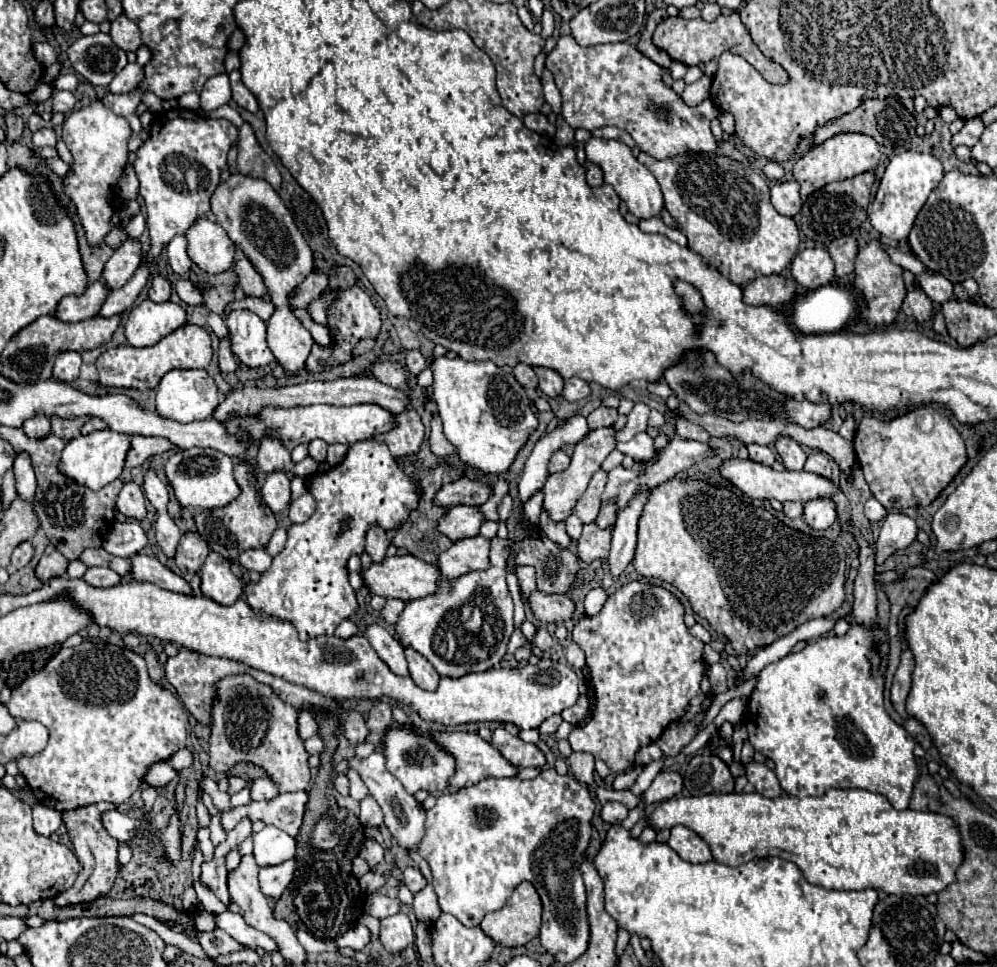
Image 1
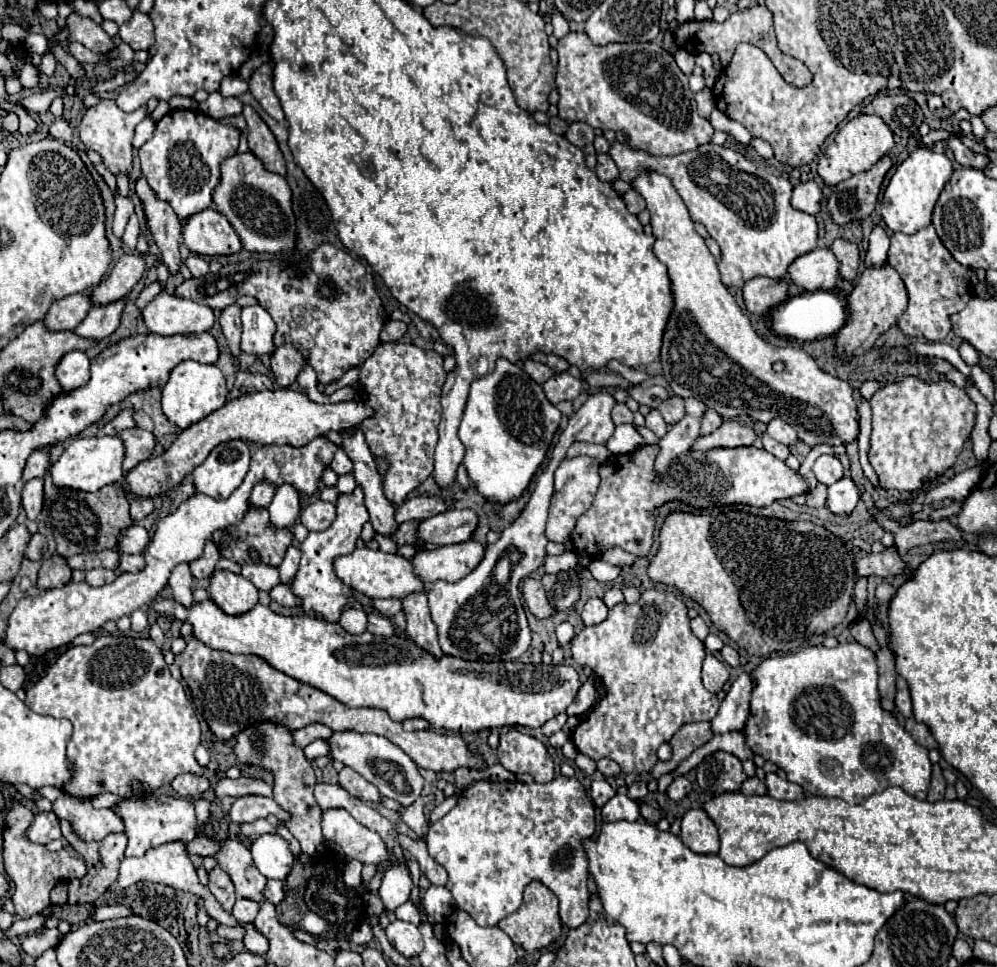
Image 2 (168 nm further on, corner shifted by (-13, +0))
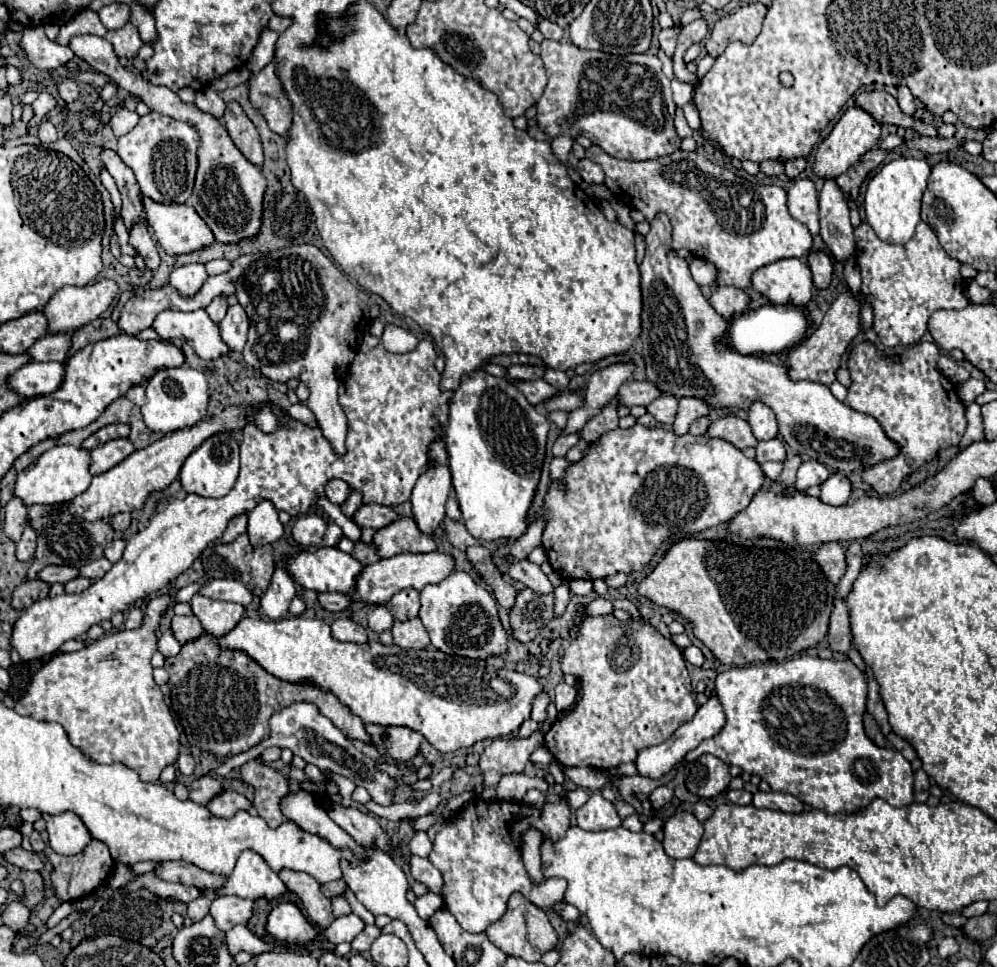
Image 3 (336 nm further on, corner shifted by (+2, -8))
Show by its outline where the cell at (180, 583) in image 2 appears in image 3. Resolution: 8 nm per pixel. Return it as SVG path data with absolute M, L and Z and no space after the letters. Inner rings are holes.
M170 630L162 632L162 636L160 636L160 640L158 640L158 652L160 652L164 658L176 656L176 654L180 652L180 644L172 638L172 632L170 632Z

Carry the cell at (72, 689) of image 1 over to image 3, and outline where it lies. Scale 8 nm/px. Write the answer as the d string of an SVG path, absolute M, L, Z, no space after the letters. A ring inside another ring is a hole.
M170 594L156 596L156 598L148 600L148 604L146 604L146 608L144 608L144 620L142 620L142 626L140 626L140 628L108 634L108 636L104 636L102 640L96 640L96 642L92 642L90 646L86 646L86 648L82 648L82 650L78 650L78 652L70 652L70 654L62 654L62 652L60 652L60 654L56 654L44 668L40 668L40 670L34 674L28 692L16 702L16 708L14 708L14 710L16 710L18 714L22 714L22 716L30 716L30 718L36 718L36 720L46 720L46 722L58 722L58 724L62 724L64 730L68 732L70 742L72 742L74 746L84 748L84 752L86 752L94 762L100 762L100 764L124 762L128 768L136 770L136 774L140 774L140 778L144 778L144 782L158 782L160 772L162 772L168 764L174 764L180 755L180 732L170 707L166 706L164 696L162 696L158 684L156 684L154 678L152 678L152 666L150 666L150 658L152 658L152 654L156 652L156 642L158 642L156 630L158 630L158 626L160 626L160 620L162 620L162 616L164 616L168 604L170 604Z

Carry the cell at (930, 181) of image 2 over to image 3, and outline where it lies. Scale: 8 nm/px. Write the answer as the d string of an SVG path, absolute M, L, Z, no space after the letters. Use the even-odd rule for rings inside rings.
M898 158L888 162L870 182L864 196L866 220L874 228L876 236L890 244L904 244L914 236L920 222L920 198L926 190L930 166L918 158Z

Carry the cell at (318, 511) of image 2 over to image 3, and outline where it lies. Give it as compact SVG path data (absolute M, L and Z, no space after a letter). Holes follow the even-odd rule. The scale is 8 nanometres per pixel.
M304 514L292 526L292 536L300 546L318 546L326 532L326 520L320 514Z

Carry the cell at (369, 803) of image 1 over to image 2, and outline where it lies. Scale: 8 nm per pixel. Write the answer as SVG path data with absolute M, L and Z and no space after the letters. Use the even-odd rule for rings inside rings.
M431 796L429 798L419 798L417 800L417 804L413 804L411 808L401 808L399 810L399 818L401 818L401 822L405 822L417 836L425 836L427 834L427 824L425 824L425 814L423 814L423 806L425 806L425 802L429 802L431 800Z

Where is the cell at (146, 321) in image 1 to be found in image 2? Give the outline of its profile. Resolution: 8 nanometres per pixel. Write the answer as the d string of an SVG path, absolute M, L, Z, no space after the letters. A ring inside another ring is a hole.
M159 264L157 280L161 282L161 292L143 308L143 322L149 332L159 336L175 336L175 334L197 334L207 332L213 326L213 310L209 306L201 306L193 300L171 296L165 290L165 280L169 278L167 268Z

